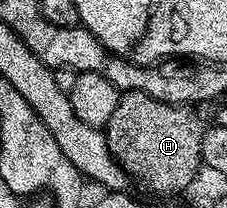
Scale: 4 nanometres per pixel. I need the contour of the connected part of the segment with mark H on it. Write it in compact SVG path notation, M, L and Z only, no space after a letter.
M122 93L119 107L115 107L115 111L111 114L111 119L103 127L105 138L109 141L109 150L111 151L111 155L123 167L123 171L126 175L132 178L132 180L134 177L134 179L137 180L139 184L146 185L146 187L149 188L151 192L183 192L184 189L187 188L188 185L196 179L197 172L202 172L203 169L203 162L201 160L201 148L203 147L203 135L205 134L206 126L204 124L201 125L200 119L197 118L196 115L193 113L196 112L194 112L194 110L188 105L168 105L167 103L163 103L159 99L151 99L151 95L147 95L146 93Z

